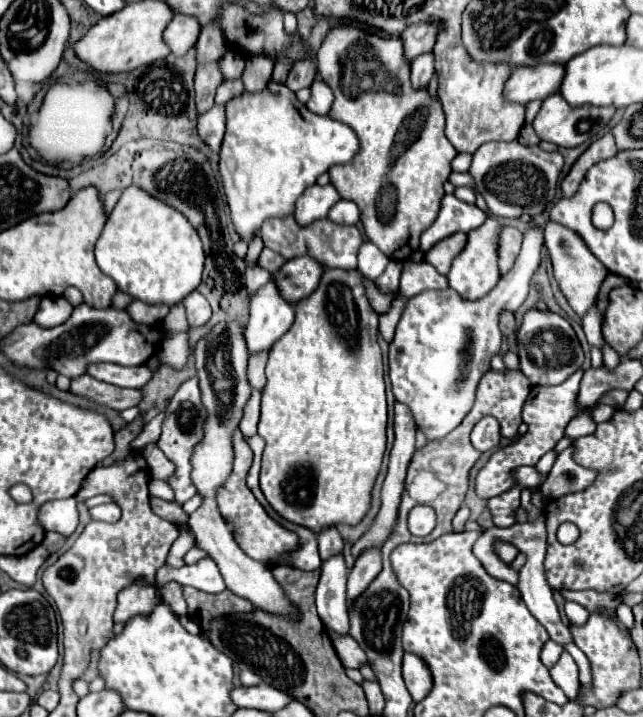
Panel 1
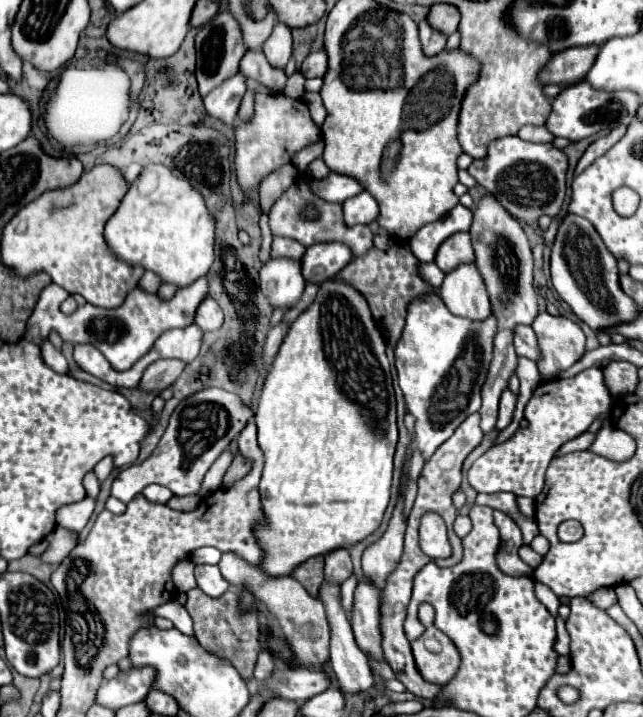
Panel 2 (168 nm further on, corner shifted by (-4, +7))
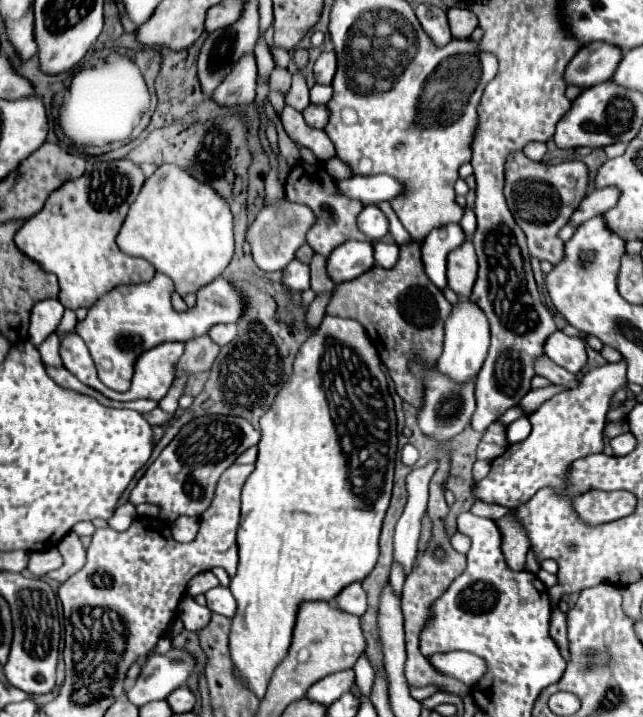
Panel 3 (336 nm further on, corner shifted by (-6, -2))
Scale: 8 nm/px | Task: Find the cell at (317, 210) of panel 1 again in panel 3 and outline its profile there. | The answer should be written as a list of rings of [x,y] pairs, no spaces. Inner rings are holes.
[[[377,174],[377,176],[351,176],[347,180],[337,180],[337,190],[343,196],[349,196],[353,200],[359,200],[361,204],[379,204],[385,200],[391,200],[403,192],[403,186],[387,176],[387,174]]]

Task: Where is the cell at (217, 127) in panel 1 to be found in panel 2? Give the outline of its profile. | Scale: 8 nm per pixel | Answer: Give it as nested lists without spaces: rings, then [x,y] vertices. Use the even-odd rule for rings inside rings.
[[[237,71],[233,77],[225,79],[219,87],[209,91],[203,99],[207,113],[221,119],[225,125],[233,125],[241,99],[247,91],[245,81],[247,81],[247,77],[241,71]]]

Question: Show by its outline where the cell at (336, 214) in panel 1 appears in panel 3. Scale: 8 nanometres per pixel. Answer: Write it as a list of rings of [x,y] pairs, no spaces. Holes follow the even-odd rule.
[[[365,206],[357,216],[357,226],[369,240],[381,240],[389,232],[389,222],[377,206]]]

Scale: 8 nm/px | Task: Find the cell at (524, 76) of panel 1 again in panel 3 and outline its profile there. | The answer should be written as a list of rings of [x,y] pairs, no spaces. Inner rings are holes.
[[[593,42],[581,48],[573,56],[573,60],[565,68],[563,78],[567,84],[573,84],[585,90],[609,80],[619,60],[621,60],[621,50],[617,46],[611,46],[605,42]]]

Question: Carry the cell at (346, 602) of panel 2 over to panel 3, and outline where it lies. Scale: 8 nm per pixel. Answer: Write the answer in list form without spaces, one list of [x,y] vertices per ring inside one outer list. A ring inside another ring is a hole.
[[[361,654],[361,658],[353,666],[353,672],[355,672],[357,686],[361,688],[361,692],[365,696],[369,696],[369,690],[371,690],[371,684],[373,684],[373,666],[371,666],[367,654]]]

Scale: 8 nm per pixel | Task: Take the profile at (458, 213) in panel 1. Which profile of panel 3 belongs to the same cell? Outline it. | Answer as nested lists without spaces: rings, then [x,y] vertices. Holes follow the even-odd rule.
[[[449,224],[435,228],[429,232],[429,236],[421,244],[421,260],[425,266],[425,274],[429,280],[437,286],[443,288],[447,286],[445,278],[445,264],[447,264],[447,254],[461,246],[465,242],[465,232],[459,224]]]

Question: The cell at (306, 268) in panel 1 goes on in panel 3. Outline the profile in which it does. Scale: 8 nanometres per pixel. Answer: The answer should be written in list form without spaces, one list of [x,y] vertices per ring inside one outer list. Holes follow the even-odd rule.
[[[345,242],[327,258],[327,274],[335,284],[353,280],[373,266],[371,242]]]

